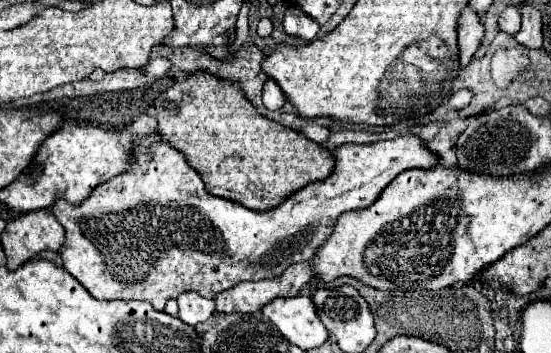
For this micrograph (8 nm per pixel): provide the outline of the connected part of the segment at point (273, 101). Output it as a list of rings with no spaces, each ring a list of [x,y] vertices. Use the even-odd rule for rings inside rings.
[[[268,79],[266,81],[266,85],[264,85],[264,89],[262,89],[262,101],[264,101],[264,105],[268,107],[268,109],[280,109],[284,103],[286,103],[286,97],[284,97],[284,93],[282,93],[282,89],[276,85],[276,81],[272,81],[272,79]]]

